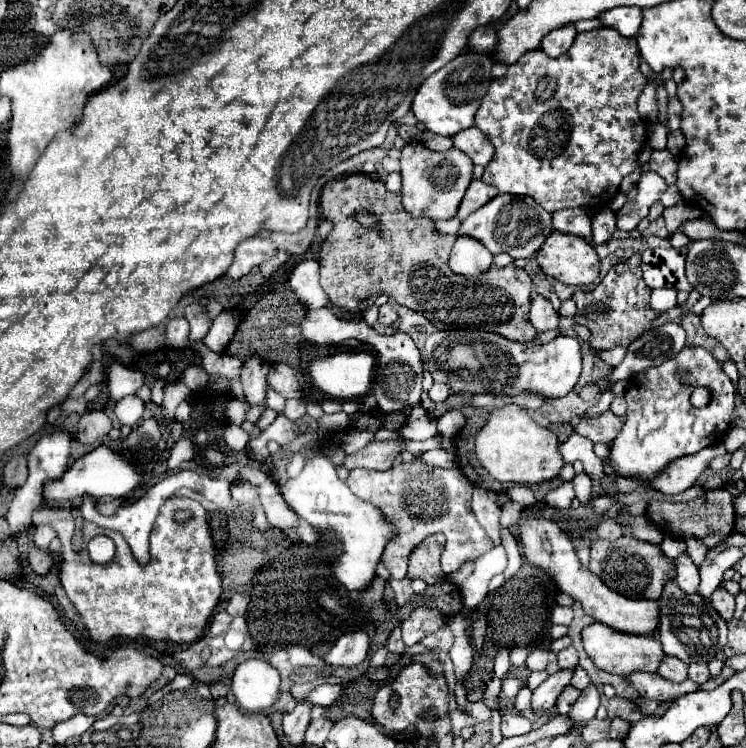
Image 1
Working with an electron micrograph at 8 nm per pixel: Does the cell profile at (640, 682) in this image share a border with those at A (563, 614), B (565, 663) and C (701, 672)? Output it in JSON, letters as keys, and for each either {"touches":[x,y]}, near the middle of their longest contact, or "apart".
{"A":"apart","B":"apart","C":{"touches":[692,680]}}

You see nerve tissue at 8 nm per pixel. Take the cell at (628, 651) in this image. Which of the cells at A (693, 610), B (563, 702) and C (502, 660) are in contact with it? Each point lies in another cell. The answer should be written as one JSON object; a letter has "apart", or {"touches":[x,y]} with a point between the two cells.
{"A":{"touches":[660,644]},"B":"apart","C":"apart"}

